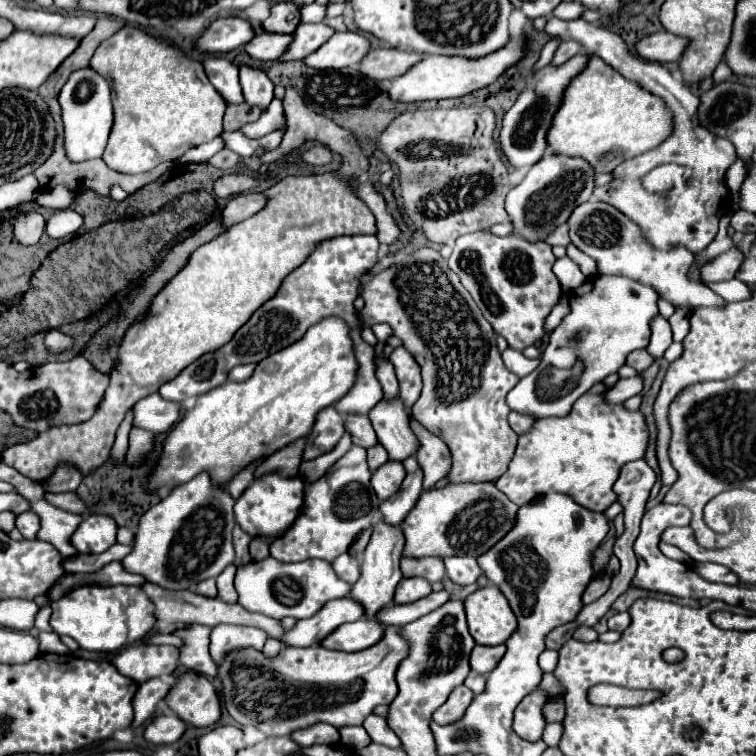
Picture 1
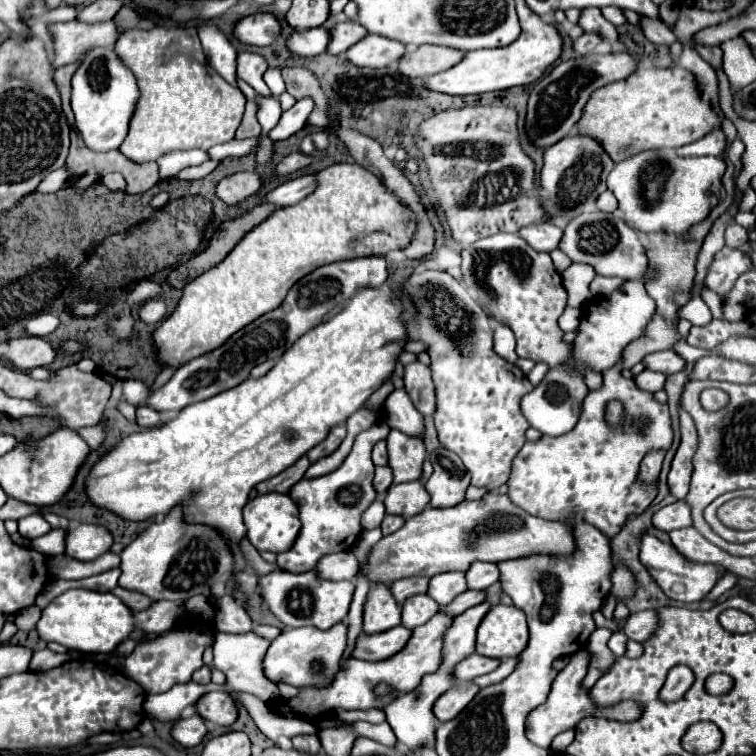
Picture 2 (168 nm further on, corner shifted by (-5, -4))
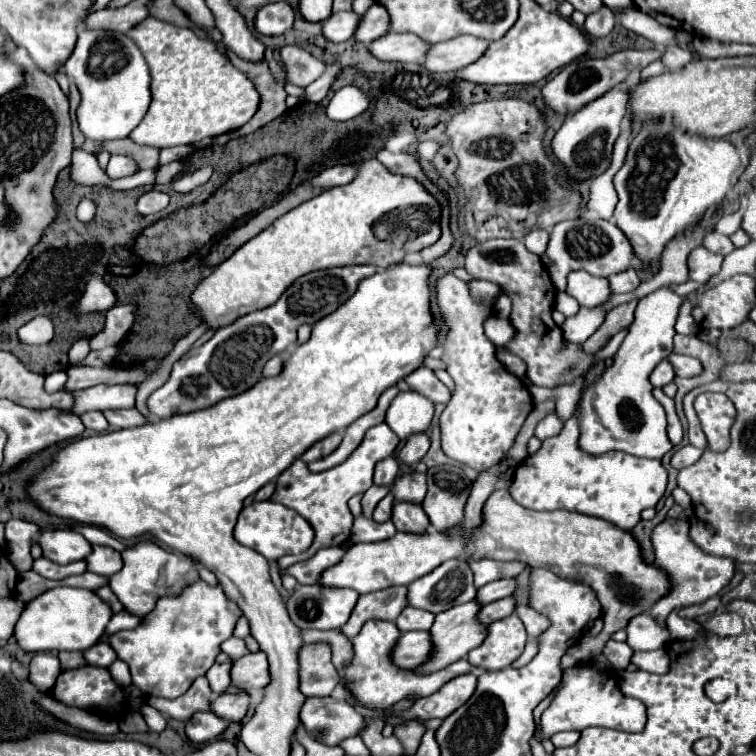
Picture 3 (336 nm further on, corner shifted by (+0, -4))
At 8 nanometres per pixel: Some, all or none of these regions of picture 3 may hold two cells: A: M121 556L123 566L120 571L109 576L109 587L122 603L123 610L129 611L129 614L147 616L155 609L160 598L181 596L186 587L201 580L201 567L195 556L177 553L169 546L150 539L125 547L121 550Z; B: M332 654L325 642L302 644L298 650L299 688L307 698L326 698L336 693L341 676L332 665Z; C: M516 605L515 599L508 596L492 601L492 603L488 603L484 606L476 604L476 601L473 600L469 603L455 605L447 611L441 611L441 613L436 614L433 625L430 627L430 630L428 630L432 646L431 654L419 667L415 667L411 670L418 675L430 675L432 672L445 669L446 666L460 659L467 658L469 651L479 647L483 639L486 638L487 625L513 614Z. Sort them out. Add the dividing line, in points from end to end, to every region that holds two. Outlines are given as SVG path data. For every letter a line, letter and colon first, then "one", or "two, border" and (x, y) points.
A: one
B: one
C: two, border (481, 606), (476, 612), (475, 617), (486, 626)

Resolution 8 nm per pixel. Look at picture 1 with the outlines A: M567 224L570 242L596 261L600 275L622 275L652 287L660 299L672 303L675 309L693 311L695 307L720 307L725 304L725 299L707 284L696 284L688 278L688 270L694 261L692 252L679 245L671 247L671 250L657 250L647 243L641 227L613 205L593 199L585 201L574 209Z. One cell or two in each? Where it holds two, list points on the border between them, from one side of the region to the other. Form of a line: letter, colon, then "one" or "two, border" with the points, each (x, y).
A: one

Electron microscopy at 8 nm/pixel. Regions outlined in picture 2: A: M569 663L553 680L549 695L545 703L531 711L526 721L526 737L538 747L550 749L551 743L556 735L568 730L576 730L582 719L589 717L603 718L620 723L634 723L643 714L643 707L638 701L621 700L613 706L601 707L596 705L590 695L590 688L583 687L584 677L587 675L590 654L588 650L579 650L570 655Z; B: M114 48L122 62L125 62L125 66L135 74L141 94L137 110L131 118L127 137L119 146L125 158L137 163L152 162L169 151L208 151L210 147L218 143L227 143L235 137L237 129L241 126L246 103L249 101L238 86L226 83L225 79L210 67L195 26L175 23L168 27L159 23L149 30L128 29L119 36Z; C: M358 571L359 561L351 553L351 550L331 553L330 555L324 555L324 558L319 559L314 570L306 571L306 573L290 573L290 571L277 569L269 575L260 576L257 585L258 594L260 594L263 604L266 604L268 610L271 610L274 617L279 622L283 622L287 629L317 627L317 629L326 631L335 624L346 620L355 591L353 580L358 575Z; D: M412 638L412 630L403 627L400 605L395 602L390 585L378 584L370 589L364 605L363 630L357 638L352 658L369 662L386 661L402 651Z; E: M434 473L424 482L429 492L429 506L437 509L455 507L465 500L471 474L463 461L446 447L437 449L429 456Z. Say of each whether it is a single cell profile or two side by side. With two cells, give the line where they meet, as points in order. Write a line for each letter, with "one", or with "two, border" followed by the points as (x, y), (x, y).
A: one
B: one
C: two, border (313, 571), (321, 578), (335, 581), (350, 579), (352, 581)
D: two, border (401, 624), (382, 632), (373, 634), (362, 633)
E: one

